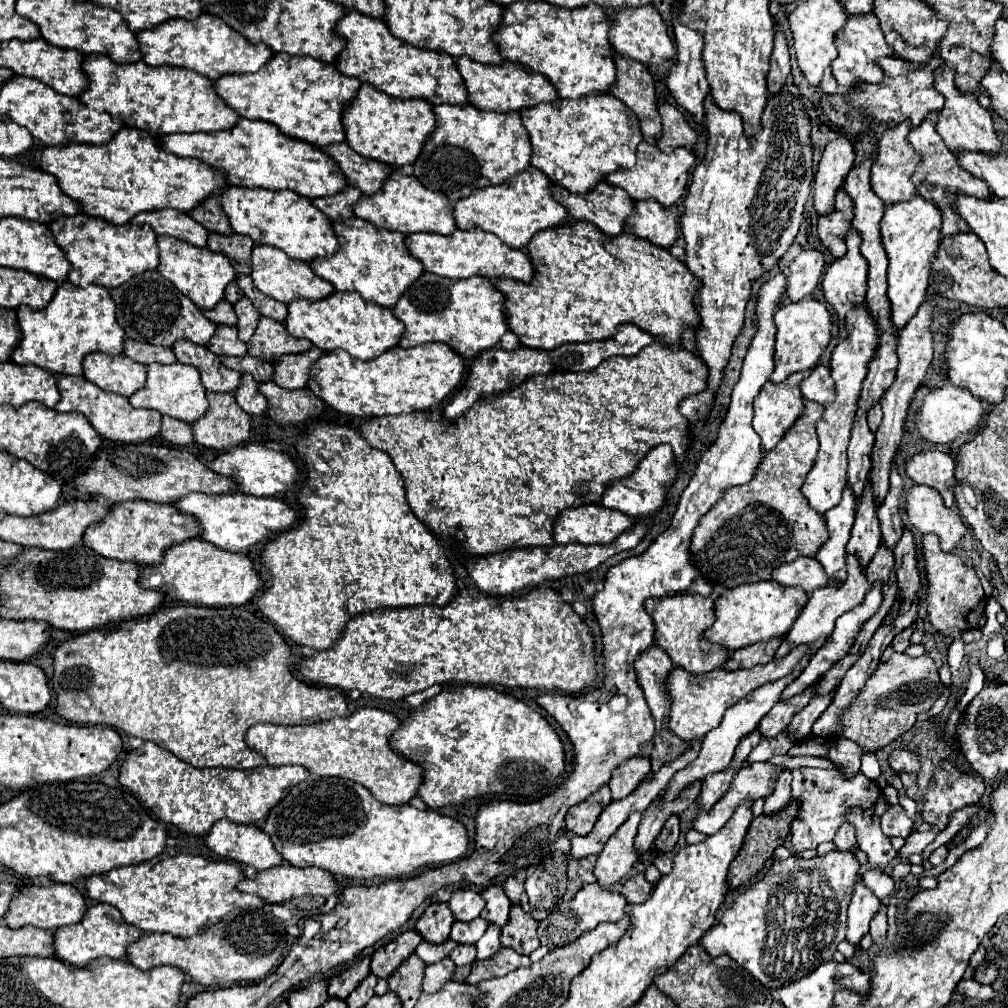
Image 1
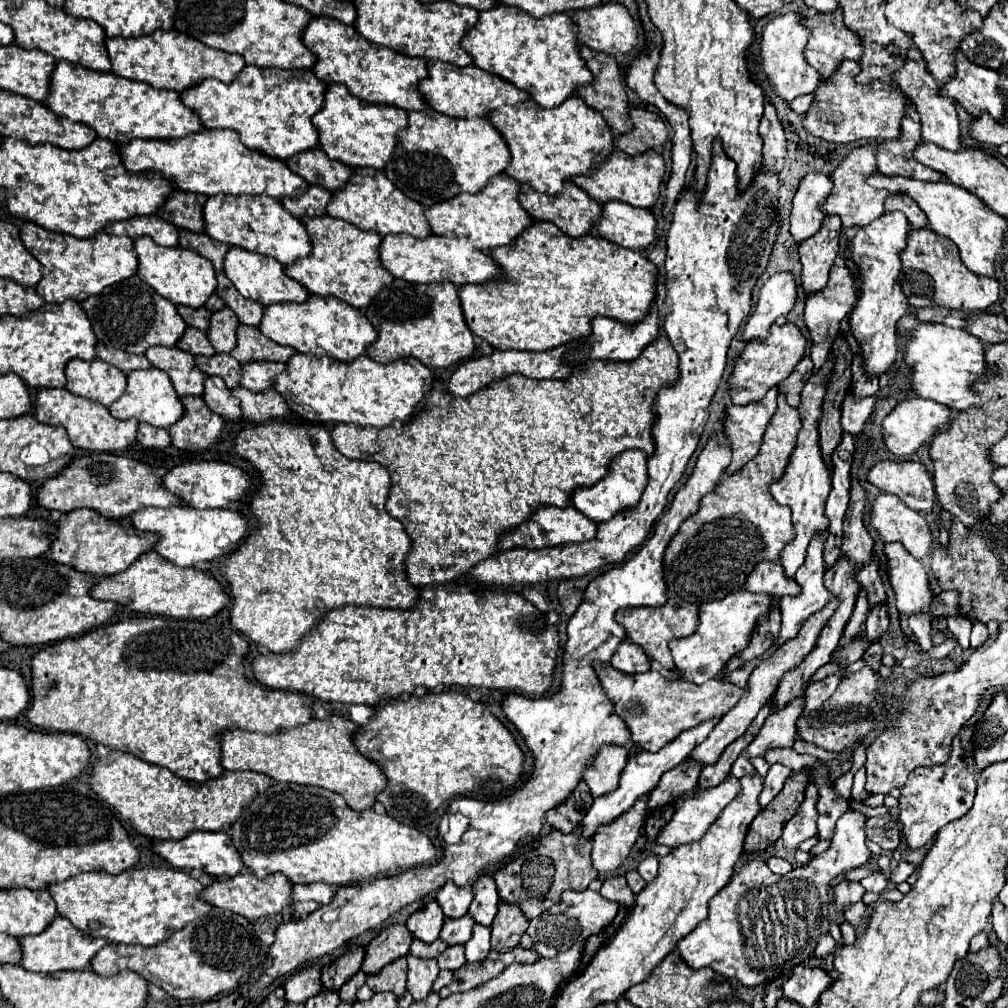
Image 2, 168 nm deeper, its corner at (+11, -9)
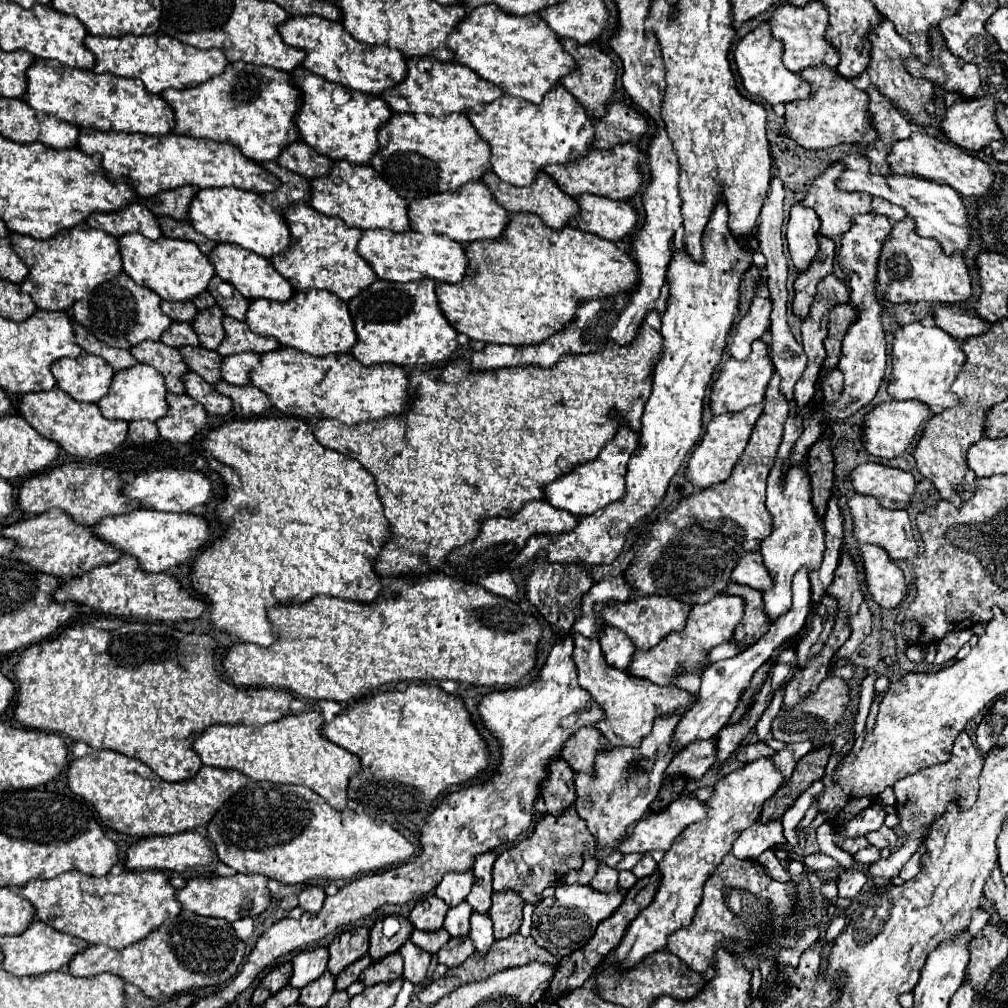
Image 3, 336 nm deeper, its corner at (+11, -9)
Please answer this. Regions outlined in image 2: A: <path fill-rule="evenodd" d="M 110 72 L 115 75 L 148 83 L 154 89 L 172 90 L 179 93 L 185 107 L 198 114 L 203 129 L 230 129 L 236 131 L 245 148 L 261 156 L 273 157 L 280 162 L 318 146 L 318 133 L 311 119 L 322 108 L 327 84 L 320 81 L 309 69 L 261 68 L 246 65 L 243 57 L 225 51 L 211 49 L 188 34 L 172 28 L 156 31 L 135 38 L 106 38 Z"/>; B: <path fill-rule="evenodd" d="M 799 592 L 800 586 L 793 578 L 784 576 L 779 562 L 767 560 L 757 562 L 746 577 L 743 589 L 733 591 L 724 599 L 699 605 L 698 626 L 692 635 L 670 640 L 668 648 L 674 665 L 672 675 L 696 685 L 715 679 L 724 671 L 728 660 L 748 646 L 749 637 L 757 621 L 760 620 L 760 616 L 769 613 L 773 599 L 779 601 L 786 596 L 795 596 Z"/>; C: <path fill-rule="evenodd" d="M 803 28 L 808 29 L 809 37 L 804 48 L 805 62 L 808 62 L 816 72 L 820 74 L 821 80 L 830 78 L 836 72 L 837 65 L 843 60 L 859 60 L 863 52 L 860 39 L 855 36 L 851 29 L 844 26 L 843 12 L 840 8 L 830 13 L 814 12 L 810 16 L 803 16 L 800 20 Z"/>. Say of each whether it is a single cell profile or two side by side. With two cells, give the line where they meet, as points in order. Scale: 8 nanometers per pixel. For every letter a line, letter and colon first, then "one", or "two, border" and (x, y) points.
A: two, border (246, 65), (229, 82), (221, 82), (213, 77), (204, 78), (179, 94)
B: two, border (743, 589), (745, 588), (752, 592), (763, 592), (773, 598)
C: one

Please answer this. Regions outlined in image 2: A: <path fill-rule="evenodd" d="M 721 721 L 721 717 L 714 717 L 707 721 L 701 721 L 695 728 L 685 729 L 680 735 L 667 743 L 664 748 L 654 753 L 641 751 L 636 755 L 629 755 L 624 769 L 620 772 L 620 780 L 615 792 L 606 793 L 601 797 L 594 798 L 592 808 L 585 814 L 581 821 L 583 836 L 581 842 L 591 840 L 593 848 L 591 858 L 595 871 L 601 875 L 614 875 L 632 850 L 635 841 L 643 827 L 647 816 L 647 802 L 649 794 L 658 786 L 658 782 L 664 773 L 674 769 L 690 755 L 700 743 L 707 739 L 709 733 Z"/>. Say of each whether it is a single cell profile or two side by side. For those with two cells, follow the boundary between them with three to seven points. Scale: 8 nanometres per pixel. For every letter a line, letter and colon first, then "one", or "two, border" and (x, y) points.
A: two, border (648, 794), (642, 795), (610, 823), (602, 824), (591, 839)

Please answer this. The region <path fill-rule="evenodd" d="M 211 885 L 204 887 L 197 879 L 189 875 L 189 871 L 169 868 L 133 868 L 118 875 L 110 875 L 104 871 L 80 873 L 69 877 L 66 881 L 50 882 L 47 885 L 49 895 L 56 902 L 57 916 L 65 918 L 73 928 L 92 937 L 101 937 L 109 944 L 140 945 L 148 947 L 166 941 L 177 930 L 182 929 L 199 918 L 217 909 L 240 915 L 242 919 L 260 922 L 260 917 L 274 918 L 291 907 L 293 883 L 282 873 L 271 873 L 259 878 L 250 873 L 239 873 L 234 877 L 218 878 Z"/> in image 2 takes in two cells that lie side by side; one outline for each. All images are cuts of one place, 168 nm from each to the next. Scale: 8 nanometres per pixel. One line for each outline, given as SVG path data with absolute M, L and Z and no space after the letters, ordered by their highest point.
M133 868L118 875L104 871L80 873L66 881L50 882L47 885L49 895L56 902L57 916L65 918L73 928L92 937L101 937L109 944L140 945L148 947L166 941L177 930L182 929L199 918L206 917L215 910L206 901L200 899L204 885L189 875L189 871L169 868Z
M239 873L234 877L218 878L211 885L204 887L200 893L200 899L206 901L223 912L231 912L240 915L242 919L260 922L260 917L274 918L279 913L284 913L291 907L293 883L282 873L271 873L259 878L250 873Z

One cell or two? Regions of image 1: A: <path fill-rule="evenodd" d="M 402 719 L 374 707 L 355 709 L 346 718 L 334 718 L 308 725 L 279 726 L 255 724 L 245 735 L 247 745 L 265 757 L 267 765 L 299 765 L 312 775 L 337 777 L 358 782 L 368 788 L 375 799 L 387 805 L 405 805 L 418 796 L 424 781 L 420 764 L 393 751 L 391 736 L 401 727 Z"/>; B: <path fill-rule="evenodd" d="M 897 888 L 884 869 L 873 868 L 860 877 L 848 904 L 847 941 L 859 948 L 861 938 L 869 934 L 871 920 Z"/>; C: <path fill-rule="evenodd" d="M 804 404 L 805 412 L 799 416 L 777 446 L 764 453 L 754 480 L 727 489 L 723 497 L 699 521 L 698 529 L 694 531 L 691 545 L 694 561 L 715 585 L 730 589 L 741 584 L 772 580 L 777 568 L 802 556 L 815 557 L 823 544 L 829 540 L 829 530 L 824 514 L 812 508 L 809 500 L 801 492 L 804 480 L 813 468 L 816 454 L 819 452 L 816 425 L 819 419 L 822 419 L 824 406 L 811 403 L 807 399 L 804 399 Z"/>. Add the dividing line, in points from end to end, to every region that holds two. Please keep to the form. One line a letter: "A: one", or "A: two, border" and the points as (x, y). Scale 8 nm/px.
A: one
B: two, border (859, 879), (871, 892), (884, 902)
C: one

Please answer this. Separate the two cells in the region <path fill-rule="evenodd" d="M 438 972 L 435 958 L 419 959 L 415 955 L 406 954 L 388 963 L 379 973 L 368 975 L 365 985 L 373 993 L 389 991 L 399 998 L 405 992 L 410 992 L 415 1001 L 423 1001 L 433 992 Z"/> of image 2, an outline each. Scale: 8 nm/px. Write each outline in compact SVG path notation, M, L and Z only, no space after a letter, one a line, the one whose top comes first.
M405 955L407 971L407 992L415 1001L423 1001L433 992L434 980L438 977L439 967L435 958L419 959L415 955Z
M398 958L388 963L379 973L368 975L365 985L373 993L389 991L399 998L407 992L407 971L406 958Z

